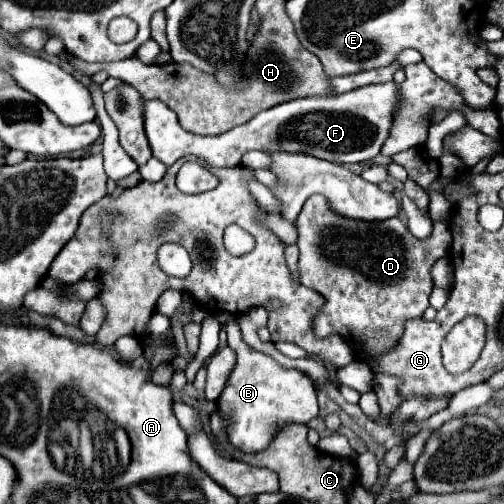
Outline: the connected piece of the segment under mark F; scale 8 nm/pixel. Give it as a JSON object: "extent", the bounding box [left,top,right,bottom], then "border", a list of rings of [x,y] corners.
{"extent":[144,82,398,168],"border":[[[396,82],[370,84],[338,96],[308,96],[284,102],[256,114],[250,122],[236,126],[218,136],[200,136],[184,130],[178,116],[160,100],[144,100],[144,130],[150,142],[154,158],[172,166],[182,156],[204,158],[214,168],[238,166],[242,154],[248,150],[284,150],[284,152],[308,152],[316,158],[324,158],[338,164],[366,162],[380,154],[392,116],[398,108]]]}

